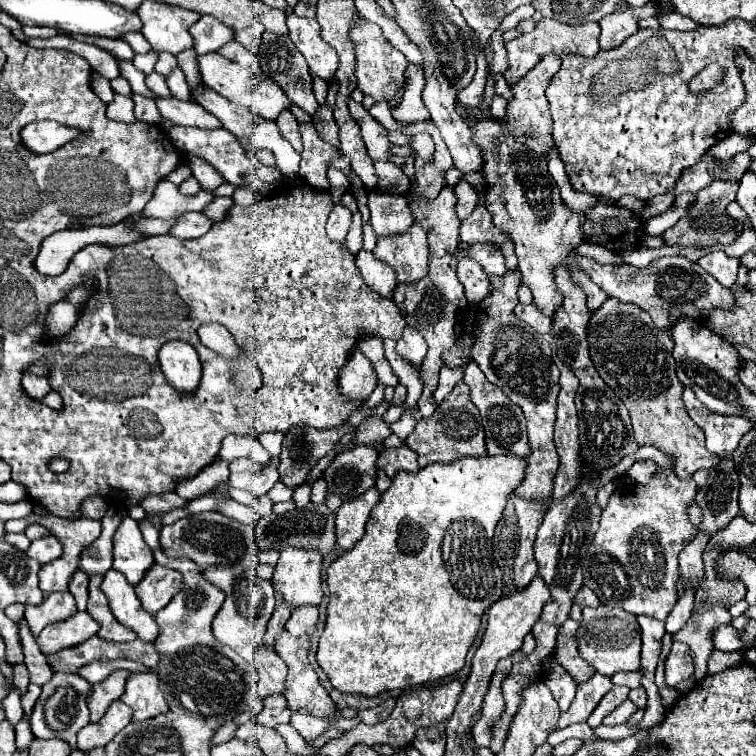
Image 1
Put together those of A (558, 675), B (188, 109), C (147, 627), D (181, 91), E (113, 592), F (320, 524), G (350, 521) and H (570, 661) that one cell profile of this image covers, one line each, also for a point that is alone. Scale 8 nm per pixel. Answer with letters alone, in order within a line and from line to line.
A
B
C E
D
F
G
H

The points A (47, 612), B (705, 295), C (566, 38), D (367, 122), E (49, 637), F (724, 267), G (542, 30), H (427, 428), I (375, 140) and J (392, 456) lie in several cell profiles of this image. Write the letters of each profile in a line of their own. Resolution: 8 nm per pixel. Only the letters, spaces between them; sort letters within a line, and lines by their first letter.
A
B
C G
D I
E
F
H
J

